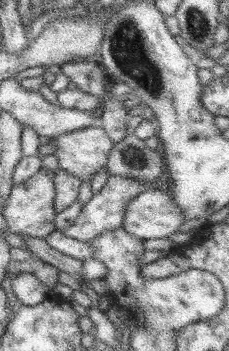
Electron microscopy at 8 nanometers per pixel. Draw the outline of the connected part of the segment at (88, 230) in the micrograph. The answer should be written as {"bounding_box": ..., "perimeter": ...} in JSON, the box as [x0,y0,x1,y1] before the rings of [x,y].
{"bounding_box":[58,176,160,243],"perimeter":[[[108,176],[107,179],[108,180],[104,183],[102,189],[100,189],[96,195],[92,195],[92,197],[84,203],[80,213],[78,213],[78,217],[74,220],[72,225],[61,231],[58,230],[58,232],[75,241],[86,243],[104,231],[113,231],[114,229],[121,227],[125,208],[136,195],[150,189],[157,189],[160,186],[159,180],[158,184],[155,183],[155,181],[152,181],[151,187],[149,187],[148,184],[133,181],[132,179],[129,179],[129,177]]]}

